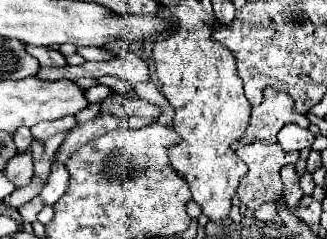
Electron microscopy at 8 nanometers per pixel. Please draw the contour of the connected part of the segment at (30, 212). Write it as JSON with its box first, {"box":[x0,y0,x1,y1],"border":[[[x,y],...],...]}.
{"box":[19,195,45,223],"border":[[[37,195],[35,199],[31,199],[31,201],[27,201],[23,207],[19,207],[19,213],[21,213],[21,217],[23,217],[25,223],[33,223],[33,221],[37,219],[37,213],[39,213],[43,207],[45,207],[45,203],[43,203],[41,197]]]}

